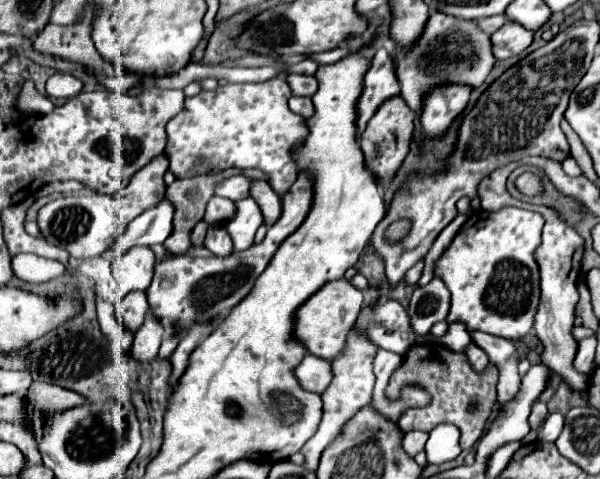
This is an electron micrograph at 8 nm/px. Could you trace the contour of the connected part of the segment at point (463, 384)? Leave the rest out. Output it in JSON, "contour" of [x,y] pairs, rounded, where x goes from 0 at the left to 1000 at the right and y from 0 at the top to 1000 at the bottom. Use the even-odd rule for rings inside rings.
{"contour":[[[693,718],[673,739],[673,754],[653,781],[643,827],[648,833],[663,833],[673,802],[700,802],[707,806],[720,839],[710,852],[685,852],[677,856],[667,871],[663,885],[673,904],[687,898],[717,902],[723,885],[730,881],[750,881],[767,898],[767,931],[773,939],[783,939],[807,906],[810,877],[820,864],[823,843],[823,818],[830,797],[833,772],[817,756],[803,777],[793,777],[773,735],[753,735],[747,727],[733,722],[703,722]],[[767,860],[780,864],[780,873],[767,873]]]}

